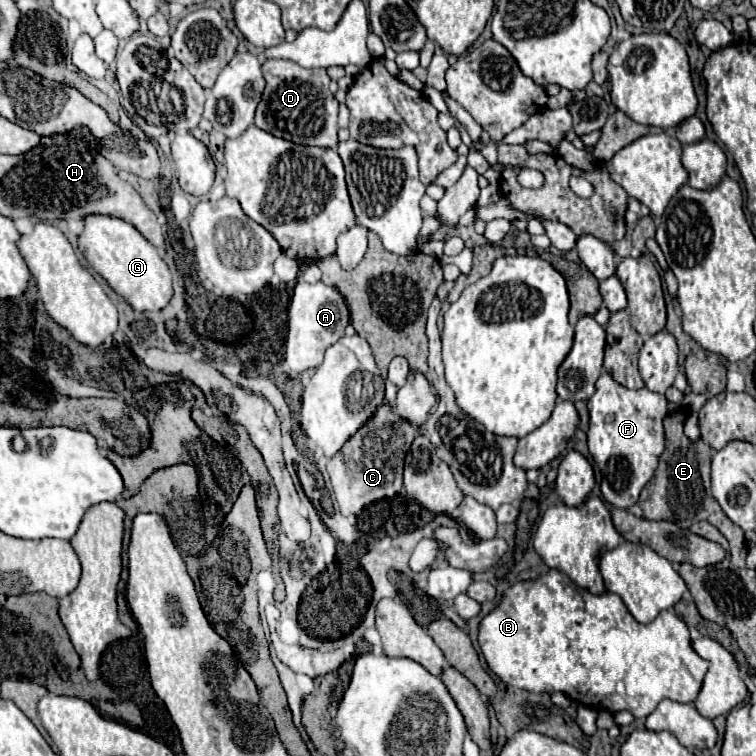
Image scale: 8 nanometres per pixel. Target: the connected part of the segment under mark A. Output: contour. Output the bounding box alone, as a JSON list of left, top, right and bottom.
[279,280,349,374]

